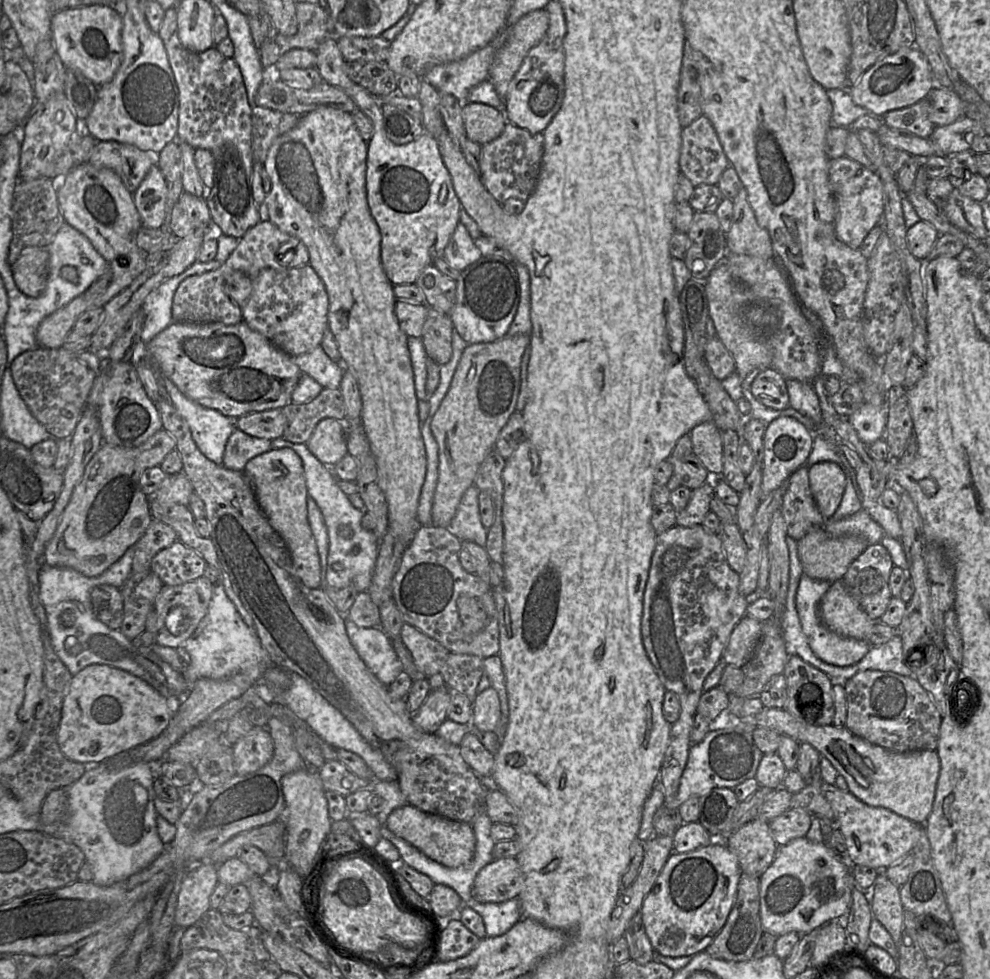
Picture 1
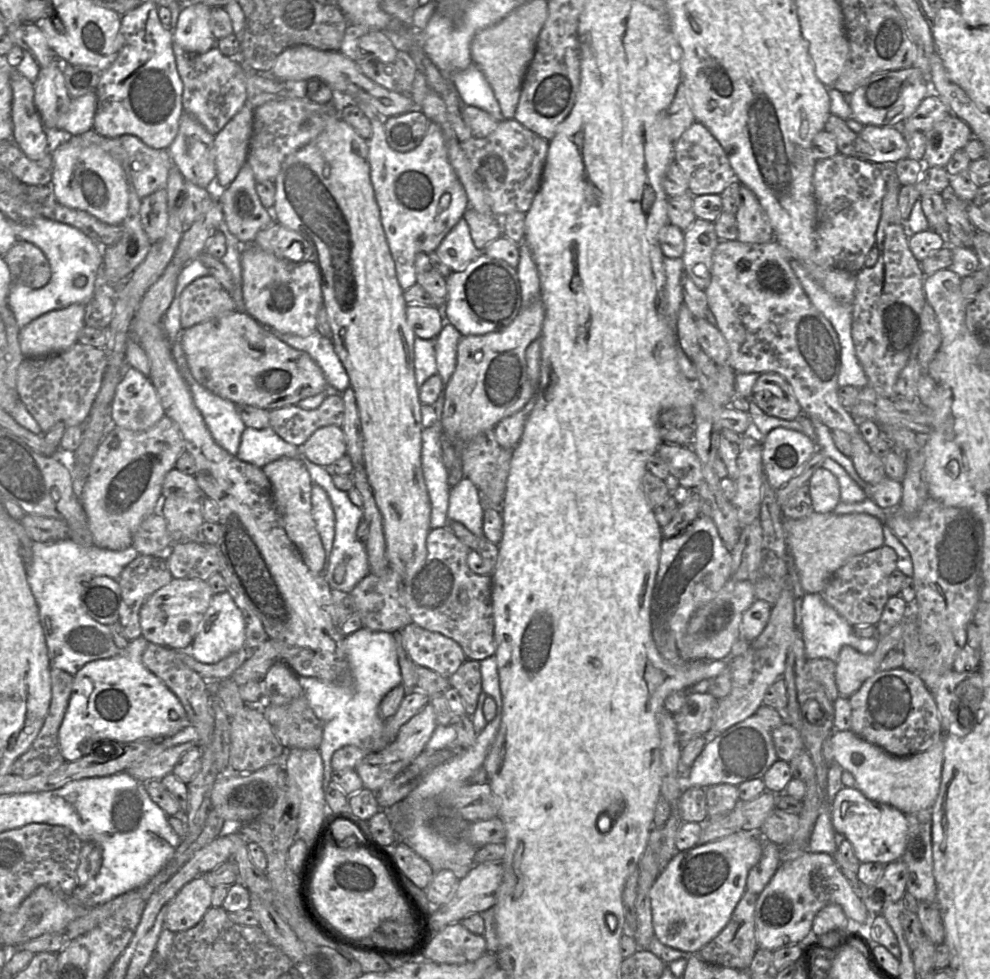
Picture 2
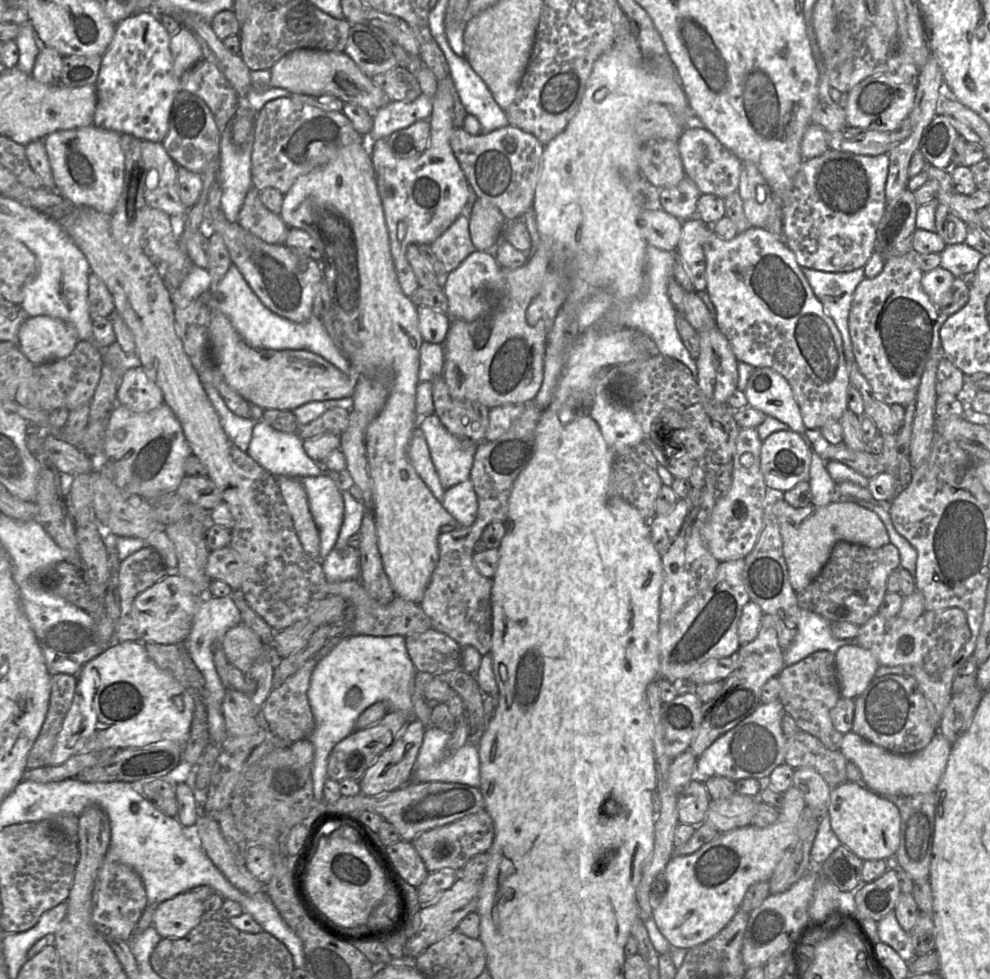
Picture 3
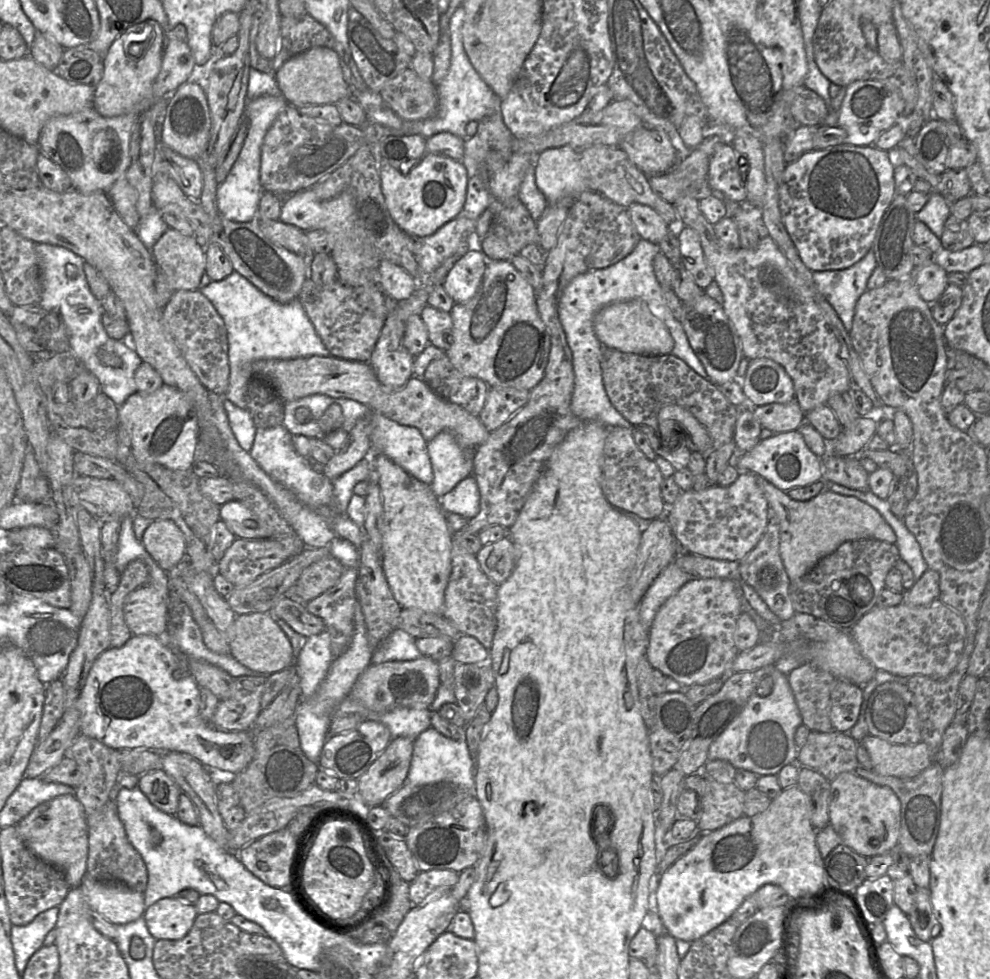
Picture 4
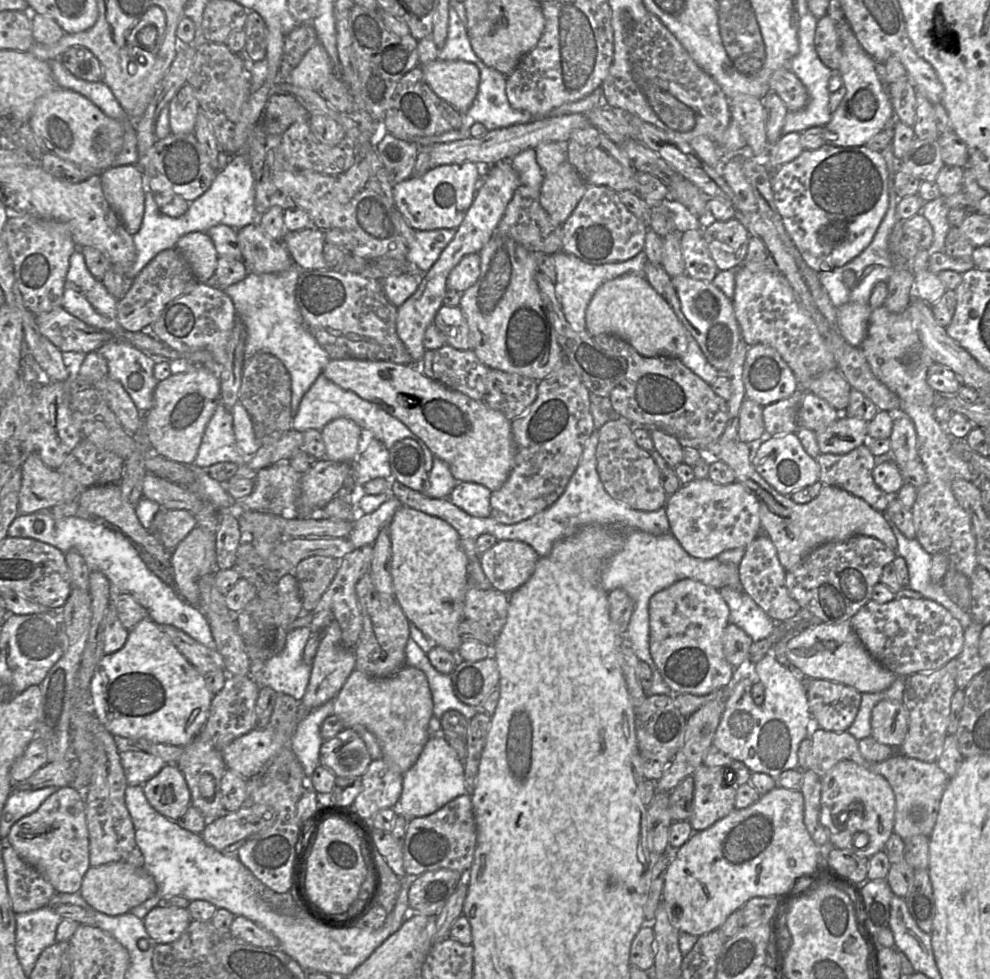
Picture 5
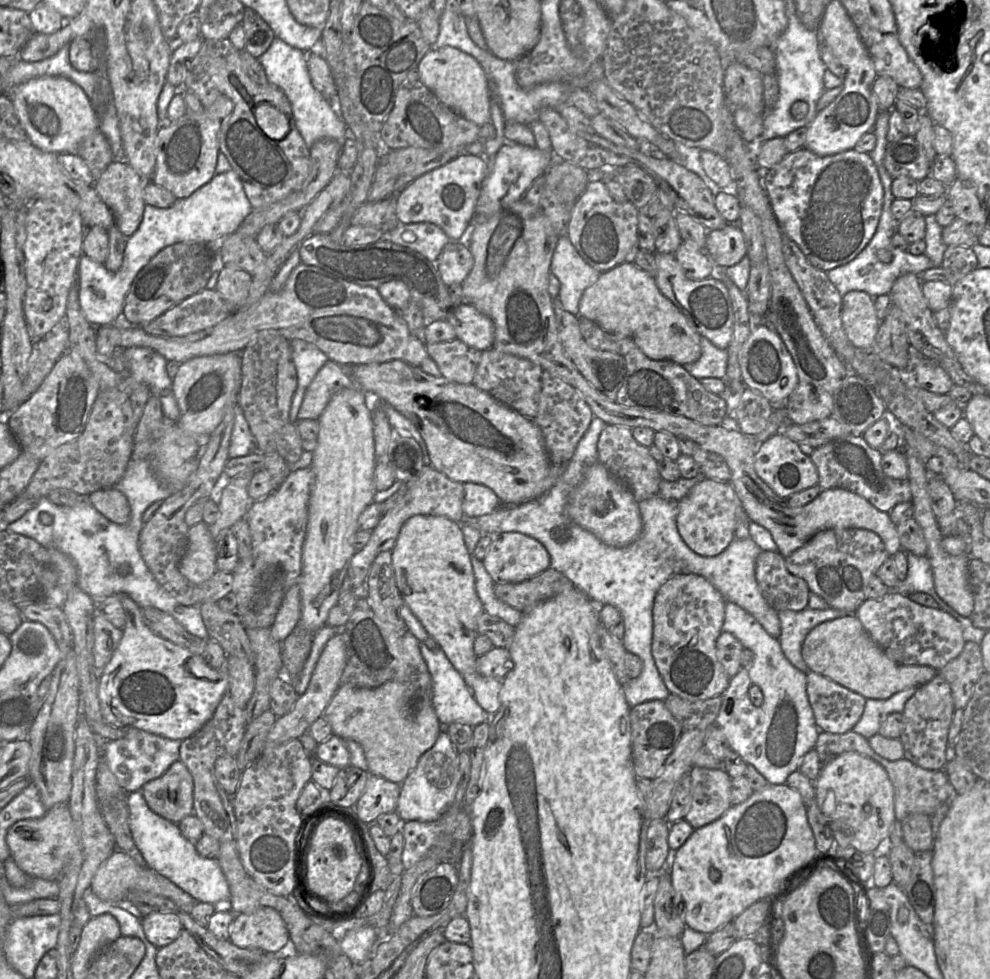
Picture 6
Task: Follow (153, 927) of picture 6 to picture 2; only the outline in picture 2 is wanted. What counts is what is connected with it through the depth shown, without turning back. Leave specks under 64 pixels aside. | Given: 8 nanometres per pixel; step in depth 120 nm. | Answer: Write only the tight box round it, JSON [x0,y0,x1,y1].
[165,875,213,933]

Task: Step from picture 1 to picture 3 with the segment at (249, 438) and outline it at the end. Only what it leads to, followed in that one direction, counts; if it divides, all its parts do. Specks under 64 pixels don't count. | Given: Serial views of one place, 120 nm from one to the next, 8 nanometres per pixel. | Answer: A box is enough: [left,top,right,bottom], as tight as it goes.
[245,421,321,479]

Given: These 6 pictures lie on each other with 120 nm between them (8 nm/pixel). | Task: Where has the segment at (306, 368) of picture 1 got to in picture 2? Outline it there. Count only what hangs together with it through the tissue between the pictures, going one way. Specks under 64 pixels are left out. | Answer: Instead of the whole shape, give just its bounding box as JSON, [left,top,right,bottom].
[276,332,350,394]

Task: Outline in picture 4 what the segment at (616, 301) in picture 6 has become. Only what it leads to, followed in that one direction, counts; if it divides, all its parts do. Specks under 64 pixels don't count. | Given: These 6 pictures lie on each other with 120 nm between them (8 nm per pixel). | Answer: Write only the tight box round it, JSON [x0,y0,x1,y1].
[594,300,674,356]

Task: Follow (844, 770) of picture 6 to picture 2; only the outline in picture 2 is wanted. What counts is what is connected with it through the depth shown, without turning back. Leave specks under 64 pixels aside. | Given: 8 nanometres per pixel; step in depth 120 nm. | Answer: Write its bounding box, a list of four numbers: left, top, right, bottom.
[830,786,908,863]

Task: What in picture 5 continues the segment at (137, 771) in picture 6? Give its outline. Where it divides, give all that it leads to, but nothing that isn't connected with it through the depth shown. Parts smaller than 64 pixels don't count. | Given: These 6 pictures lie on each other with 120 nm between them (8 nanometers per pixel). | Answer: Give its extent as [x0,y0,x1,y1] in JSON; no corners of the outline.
[119,750,166,786]

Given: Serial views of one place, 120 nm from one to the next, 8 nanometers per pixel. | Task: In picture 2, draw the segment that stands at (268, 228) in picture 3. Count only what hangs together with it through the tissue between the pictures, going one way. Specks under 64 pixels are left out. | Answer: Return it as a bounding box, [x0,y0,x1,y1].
[218,162,275,244]

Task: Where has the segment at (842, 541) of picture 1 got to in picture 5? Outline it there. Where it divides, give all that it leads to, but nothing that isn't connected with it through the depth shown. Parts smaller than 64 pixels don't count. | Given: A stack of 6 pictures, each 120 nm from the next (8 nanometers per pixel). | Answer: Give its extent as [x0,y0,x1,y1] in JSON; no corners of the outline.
[704,440,897,571]

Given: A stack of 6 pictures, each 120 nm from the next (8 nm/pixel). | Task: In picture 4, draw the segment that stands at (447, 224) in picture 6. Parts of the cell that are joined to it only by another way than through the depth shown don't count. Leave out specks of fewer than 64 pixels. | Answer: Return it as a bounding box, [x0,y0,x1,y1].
[379,154,468,238]

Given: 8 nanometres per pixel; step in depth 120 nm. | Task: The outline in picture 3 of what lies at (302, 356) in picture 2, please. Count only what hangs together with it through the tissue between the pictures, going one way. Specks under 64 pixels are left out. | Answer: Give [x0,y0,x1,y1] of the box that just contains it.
[208,309,356,411]

